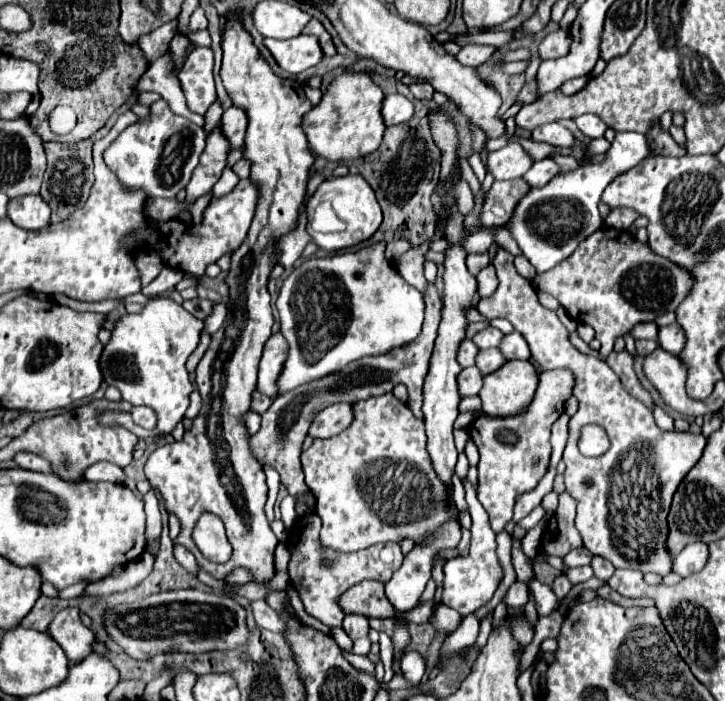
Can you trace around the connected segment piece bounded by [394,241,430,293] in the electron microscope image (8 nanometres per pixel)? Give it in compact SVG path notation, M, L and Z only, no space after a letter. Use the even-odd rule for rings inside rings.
M430 241L418 245L418 247L412 247L410 251L406 251L404 255L400 255L394 265L398 269L398 273L412 285L416 287L418 291L424 293L426 289L426 279L424 279L424 253L428 251L428 245Z

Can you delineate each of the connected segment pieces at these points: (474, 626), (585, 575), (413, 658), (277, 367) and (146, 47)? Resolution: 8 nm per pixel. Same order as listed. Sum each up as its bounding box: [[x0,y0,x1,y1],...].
[[441,613,480,657],[566,565,594,583],[402,651,426,685],[258,333,288,397],[138,21,178,63]]

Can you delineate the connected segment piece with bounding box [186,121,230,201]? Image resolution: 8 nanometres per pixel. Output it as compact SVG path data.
M220 121L210 131L206 143L208 145L206 145L202 157L200 157L200 165L194 169L194 175L192 175L190 183L186 185L186 199L188 201L194 201L200 195L212 191L214 183L222 175L222 169L226 167L226 157L230 153L230 143L226 143L226 139L222 139Z

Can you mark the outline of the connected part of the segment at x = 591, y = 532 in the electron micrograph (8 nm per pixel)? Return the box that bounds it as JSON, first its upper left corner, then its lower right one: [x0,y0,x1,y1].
[476,247,706,575]

